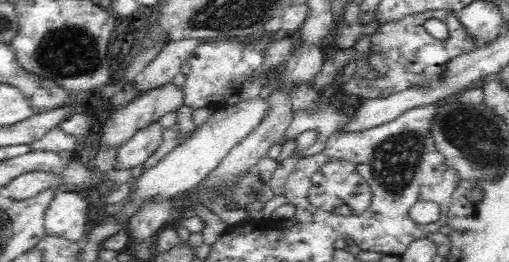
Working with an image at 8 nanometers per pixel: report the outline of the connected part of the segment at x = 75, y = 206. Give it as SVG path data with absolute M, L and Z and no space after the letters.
M82 189L58 190L45 212L45 229L50 234L63 233L74 242L84 241L89 212L88 196Z

